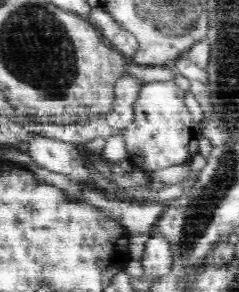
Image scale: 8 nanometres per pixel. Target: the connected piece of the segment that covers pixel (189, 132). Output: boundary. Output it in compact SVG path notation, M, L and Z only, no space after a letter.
M150 82L142 86L139 98L133 106L133 121L123 130L125 150L128 150L128 161L133 170L155 170L168 168L170 166L189 163L199 153L198 140L202 137L200 124L192 119L192 113L184 104L185 91L180 89L174 82Z

